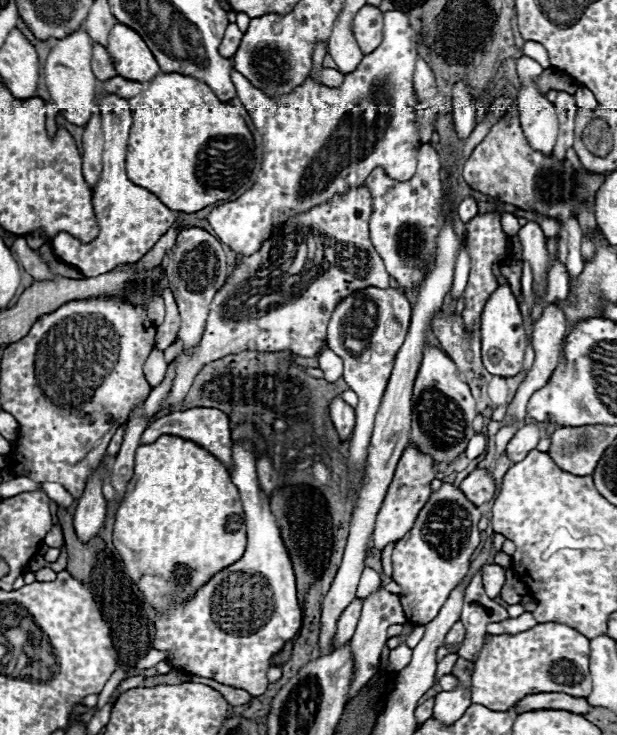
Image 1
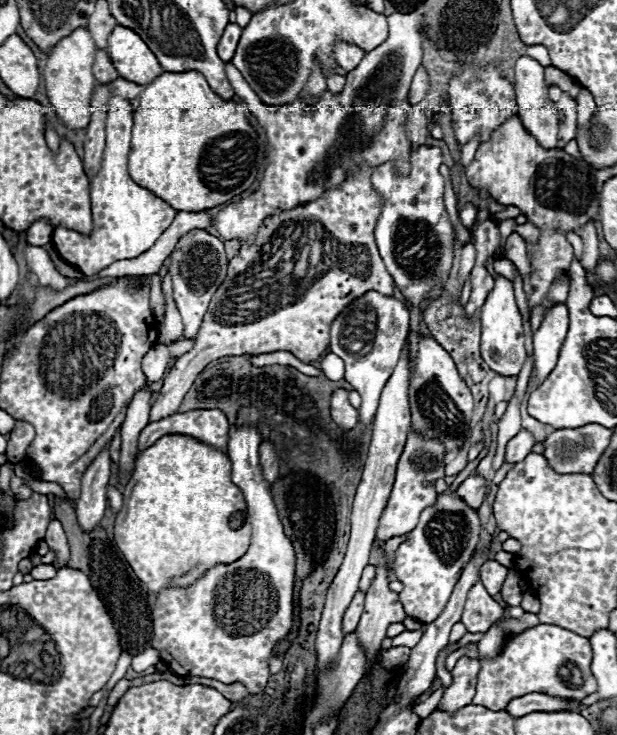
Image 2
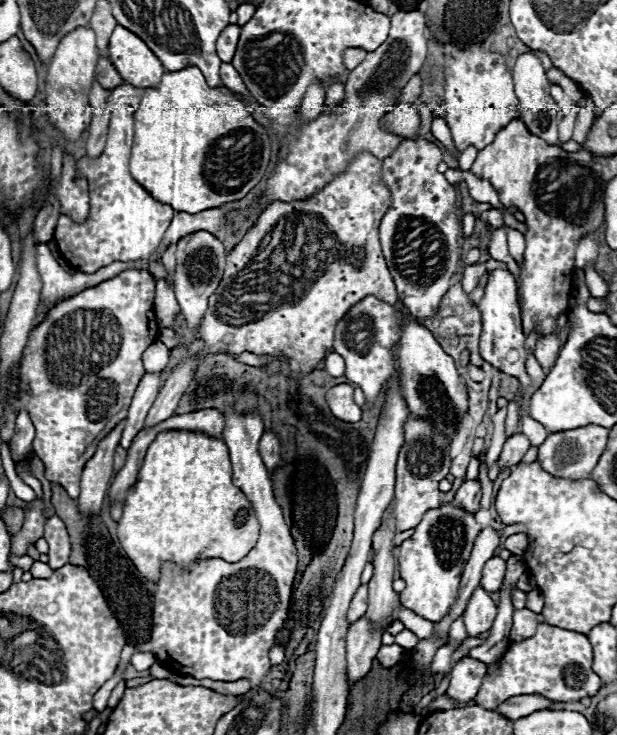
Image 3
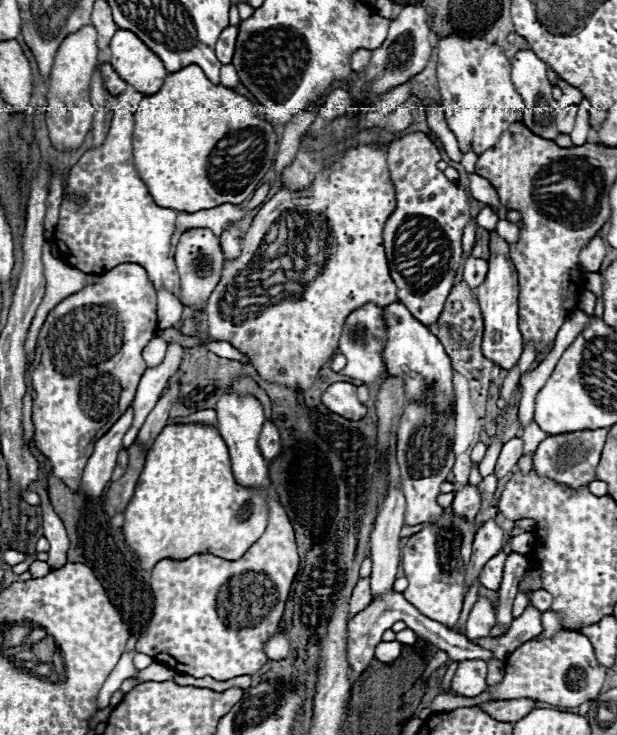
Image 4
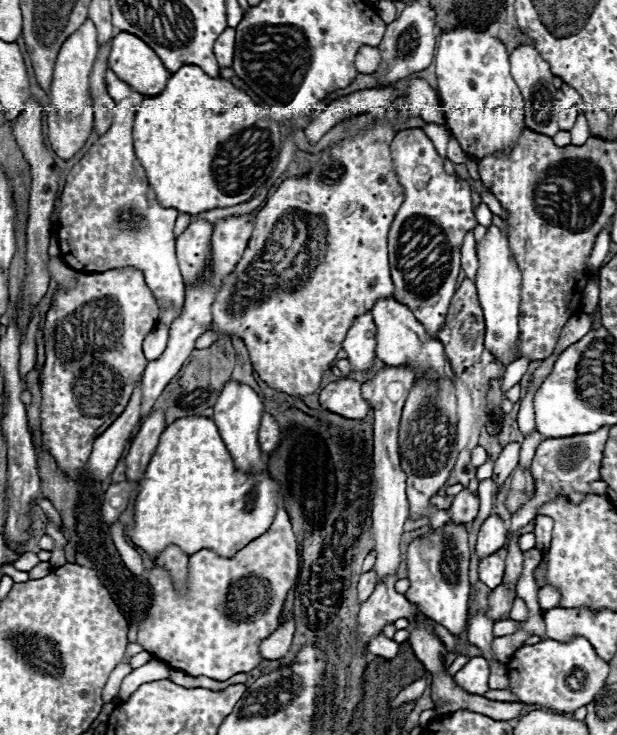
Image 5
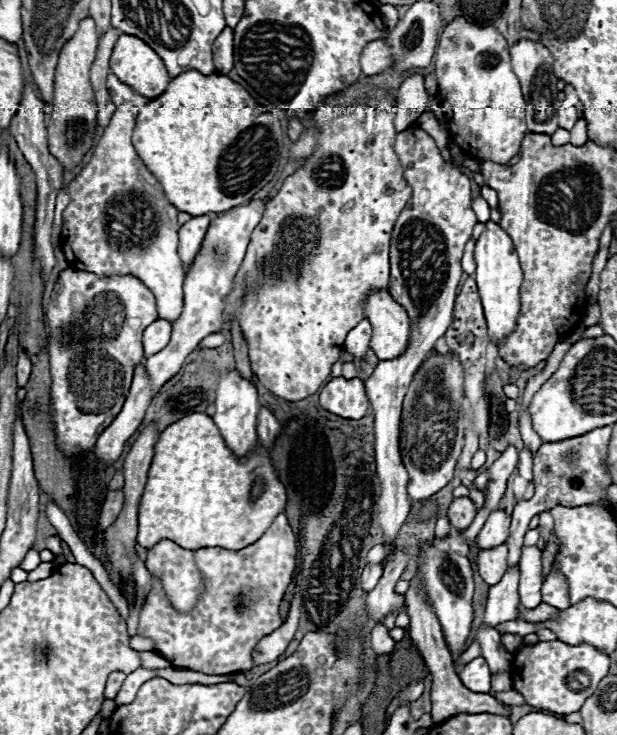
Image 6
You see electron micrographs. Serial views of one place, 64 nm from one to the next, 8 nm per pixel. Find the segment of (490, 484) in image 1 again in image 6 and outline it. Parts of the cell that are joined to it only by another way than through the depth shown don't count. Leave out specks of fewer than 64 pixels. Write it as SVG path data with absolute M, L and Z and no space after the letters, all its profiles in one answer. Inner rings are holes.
M456 498L448 508L448 520L460 532L470 526L474 516L476 516L476 508L470 498Z

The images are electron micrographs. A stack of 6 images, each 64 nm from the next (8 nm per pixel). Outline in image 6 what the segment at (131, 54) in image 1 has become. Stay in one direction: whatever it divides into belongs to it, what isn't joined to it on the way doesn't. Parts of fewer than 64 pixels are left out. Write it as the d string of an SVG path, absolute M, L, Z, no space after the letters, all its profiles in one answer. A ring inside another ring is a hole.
M120 34L110 58L110 68L120 82L144 98L160 96L170 80L160 56L140 38L128 34Z

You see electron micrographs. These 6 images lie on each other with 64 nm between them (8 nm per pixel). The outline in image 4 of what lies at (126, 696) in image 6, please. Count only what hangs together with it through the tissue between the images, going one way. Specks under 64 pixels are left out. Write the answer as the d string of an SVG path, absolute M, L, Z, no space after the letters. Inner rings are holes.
M152 662L148 668L138 670L136 676L122 682L122 694L128 694L140 682L164 682L164 680L172 680L172 678L174 678L174 672L170 668L162 666L160 662Z

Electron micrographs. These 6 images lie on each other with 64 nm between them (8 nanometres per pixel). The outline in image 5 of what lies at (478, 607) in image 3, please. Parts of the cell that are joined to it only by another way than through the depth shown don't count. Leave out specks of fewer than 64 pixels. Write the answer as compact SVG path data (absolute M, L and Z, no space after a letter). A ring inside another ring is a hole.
M474 614L470 620L468 620L468 640L470 644L478 646L482 656L488 660L488 662L494 662L496 656L492 652L492 640L496 638L494 632L492 632L492 620L484 614Z

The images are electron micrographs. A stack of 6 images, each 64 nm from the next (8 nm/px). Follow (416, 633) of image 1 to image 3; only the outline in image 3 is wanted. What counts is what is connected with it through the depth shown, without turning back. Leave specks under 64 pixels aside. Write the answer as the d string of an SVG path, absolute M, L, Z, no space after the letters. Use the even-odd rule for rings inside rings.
M402 630L402 632L396 636L396 644L404 646L404 648L408 650L414 648L418 642L418 637L410 630Z

